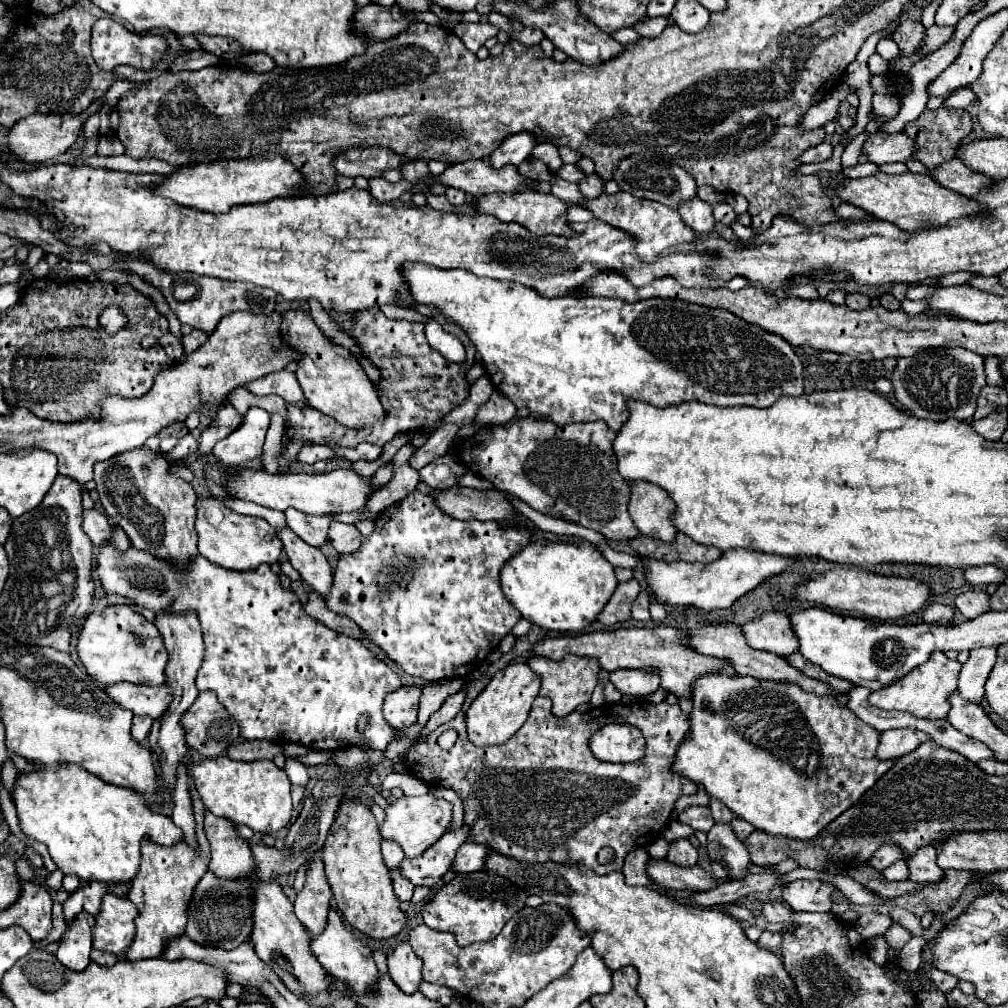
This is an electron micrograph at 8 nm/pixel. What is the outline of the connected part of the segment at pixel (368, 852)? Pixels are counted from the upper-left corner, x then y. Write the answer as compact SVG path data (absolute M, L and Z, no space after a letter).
M344 800L338 810L336 822L330 828L326 844L322 848L322 862L326 866L326 876L328 876L330 888L334 892L338 912L344 916L344 920L352 928L360 930L362 934L366 934L374 940L388 940L388 938L398 936L406 928L406 914L400 910L400 900L396 900L396 894L392 890L390 872L380 854L380 840L382 840L382 836L376 828L376 820L374 820L370 808L362 800Z

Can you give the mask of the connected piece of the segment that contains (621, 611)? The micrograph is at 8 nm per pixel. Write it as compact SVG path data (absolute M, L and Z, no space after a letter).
M632 578L628 582L620 582L616 586L612 598L608 600L608 604L598 614L596 620L604 626L616 626L616 624L630 620L630 606L636 600L638 592L640 592L640 584L636 578Z

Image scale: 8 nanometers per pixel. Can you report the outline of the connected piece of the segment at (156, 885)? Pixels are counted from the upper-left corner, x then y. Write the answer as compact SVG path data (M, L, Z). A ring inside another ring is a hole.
M190 776L190 792L194 798L194 812L196 812L196 828L198 828L198 844L200 854L196 854L186 842L178 842L174 848L162 848L156 844L144 844L142 846L142 864L132 880L132 888L128 898L136 904L138 916L134 920L136 924L136 936L126 952L126 960L140 960L144 956L162 956L164 944L168 940L174 940L176 936L184 934L186 920L188 920L188 904L192 900L192 892L200 878L208 870L208 840L202 832L202 820L204 820L204 804L200 796L194 790L192 776Z

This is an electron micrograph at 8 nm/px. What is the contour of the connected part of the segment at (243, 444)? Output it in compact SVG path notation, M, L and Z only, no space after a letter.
M250 408L244 422L226 440L218 442L212 450L218 462L224 466L238 466L254 460L262 454L266 430L270 426L270 414L262 408Z

